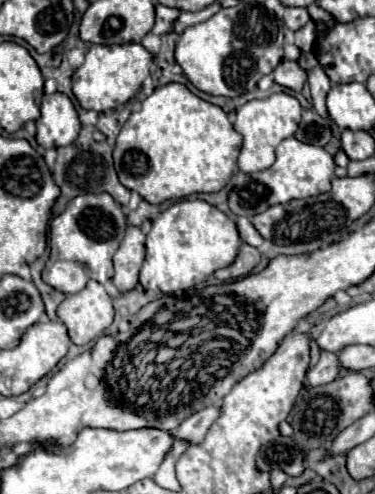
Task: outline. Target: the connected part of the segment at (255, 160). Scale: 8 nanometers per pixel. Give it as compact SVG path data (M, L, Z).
M275 93L267 99L253 99L237 109L235 115L235 131L243 137L243 147L239 155L239 169L243 173L257 173L263 169L269 169L275 161L275 149L277 145L291 137L297 131L297 125L301 121L301 105L293 95L287 93Z

